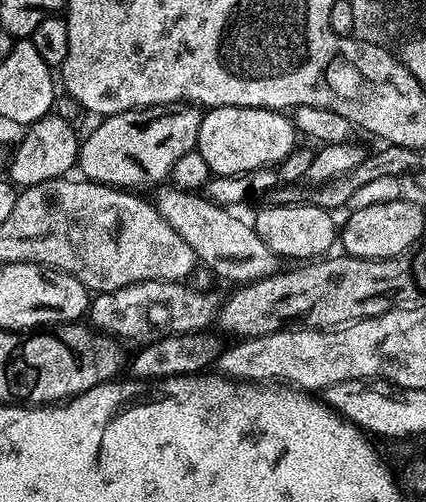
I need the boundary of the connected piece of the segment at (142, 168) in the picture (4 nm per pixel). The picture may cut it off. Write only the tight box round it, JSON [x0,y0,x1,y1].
[78,102,204,189]

